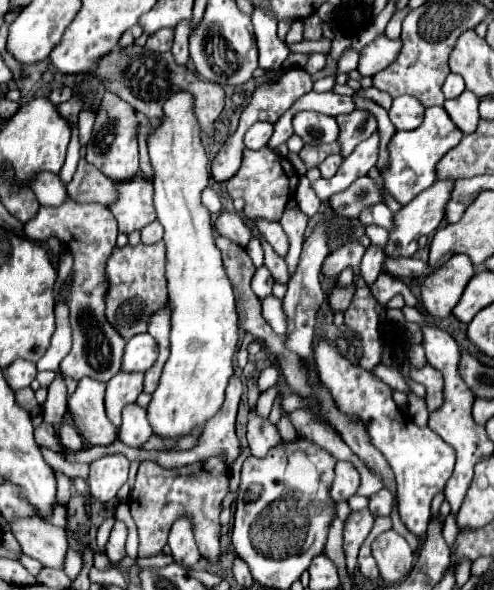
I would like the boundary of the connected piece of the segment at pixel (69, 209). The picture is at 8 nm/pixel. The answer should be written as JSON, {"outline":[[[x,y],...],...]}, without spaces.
{"outline":[[[65,200],[61,208],[39,208],[39,214],[25,226],[27,238],[49,238],[57,236],[63,244],[73,250],[73,286],[69,292],[71,328],[73,328],[73,348],[61,362],[61,374],[81,380],[85,376],[99,382],[109,382],[121,370],[121,356],[125,340],[113,330],[105,318],[105,264],[117,240],[117,220],[109,208],[101,204],[77,204],[75,200]]]}

